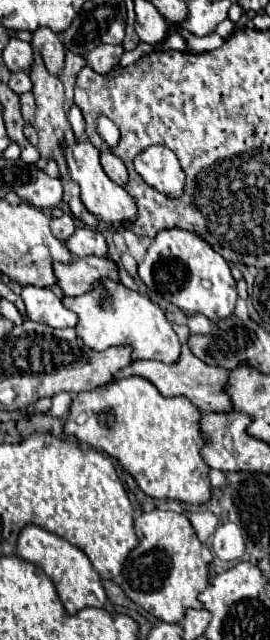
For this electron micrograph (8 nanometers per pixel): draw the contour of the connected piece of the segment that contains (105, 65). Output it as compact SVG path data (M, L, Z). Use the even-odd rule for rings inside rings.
M97 45L93 51L87 55L87 65L93 67L97 73L107 73L111 71L113 65L119 63L123 55L121 45Z

